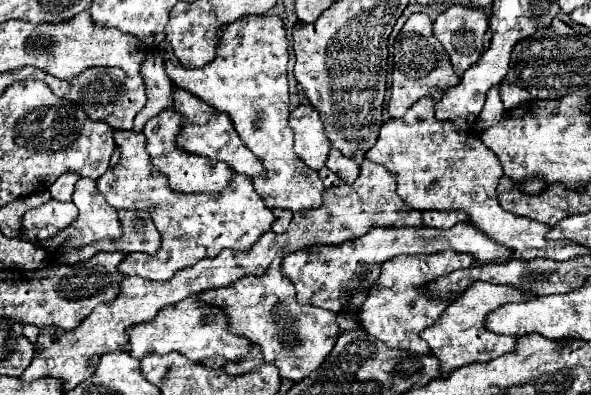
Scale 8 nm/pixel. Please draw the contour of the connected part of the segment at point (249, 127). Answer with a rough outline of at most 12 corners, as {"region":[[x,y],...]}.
{"region":[[279,16],[219,30],[217,58],[165,70],[263,162],[267,208],[319,208],[323,184],[293,150]]}

